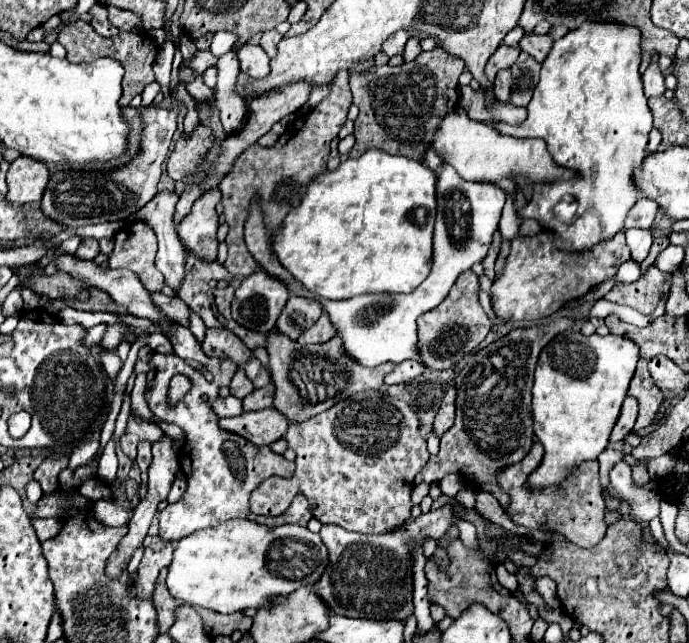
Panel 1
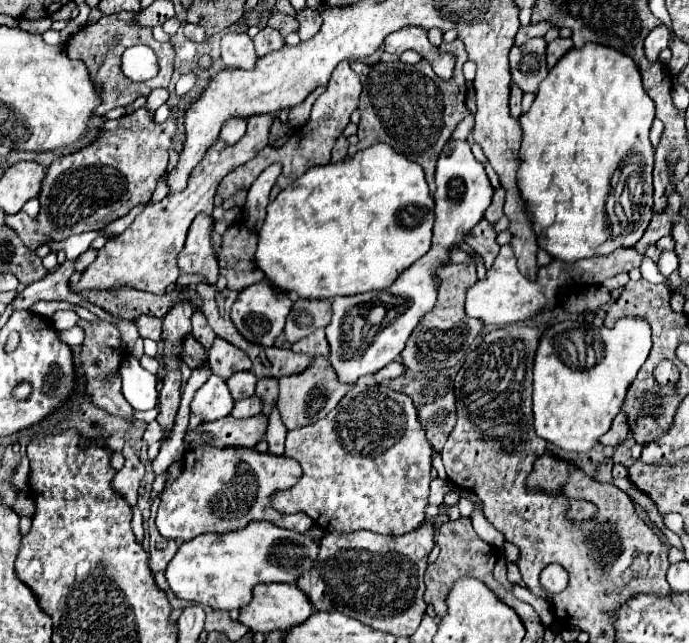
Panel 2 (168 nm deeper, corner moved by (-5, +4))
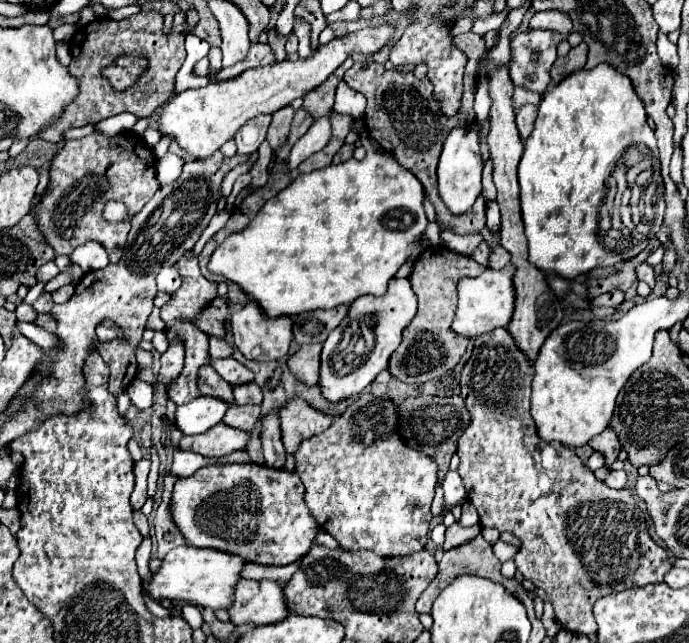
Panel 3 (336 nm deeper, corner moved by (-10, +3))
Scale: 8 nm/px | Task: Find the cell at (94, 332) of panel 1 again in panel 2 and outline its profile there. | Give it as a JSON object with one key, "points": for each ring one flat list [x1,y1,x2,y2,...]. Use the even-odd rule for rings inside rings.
{"points":[[73,327,73,329,67,329,67,331,57,331,57,337,59,337,59,341,63,341,65,345,69,345,73,351,77,351,79,345,83,343,83,329]]}

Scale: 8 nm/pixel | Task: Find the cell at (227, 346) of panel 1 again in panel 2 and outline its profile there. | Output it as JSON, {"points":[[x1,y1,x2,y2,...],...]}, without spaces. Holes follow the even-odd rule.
{"points":[[219,337,215,339,213,347,207,351,207,357,209,357,211,371,225,381,237,371,251,371,249,357,241,349,237,349,235,345,231,345]]}

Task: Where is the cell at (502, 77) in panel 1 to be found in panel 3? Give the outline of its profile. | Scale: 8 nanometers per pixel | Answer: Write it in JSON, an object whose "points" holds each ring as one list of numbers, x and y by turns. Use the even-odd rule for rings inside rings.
{"points":[[524,104,516,110,516,124,518,124,522,140,526,140,532,132,532,126,534,126,534,120,536,120,536,110,538,108,532,106,532,104]]}

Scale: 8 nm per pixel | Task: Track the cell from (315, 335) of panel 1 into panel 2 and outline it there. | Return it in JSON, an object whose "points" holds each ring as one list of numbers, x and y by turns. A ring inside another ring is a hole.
{"points":[[317,329,311,333,311,337,305,337,303,341,293,343,291,351,295,353,305,353,311,357,327,357,327,339,325,339,325,329]]}

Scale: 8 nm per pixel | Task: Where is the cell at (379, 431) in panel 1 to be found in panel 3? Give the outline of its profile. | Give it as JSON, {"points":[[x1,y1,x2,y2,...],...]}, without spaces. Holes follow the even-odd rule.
{"points":[[362,392,332,426,312,438,300,442,296,458,296,474,306,486,306,506,318,522,318,526,332,534,332,538,344,550,372,548,380,556,406,556,422,550,430,530,430,504,436,488,436,462,422,450,412,450,404,438,400,438,396,402,386,396,374,396]]}

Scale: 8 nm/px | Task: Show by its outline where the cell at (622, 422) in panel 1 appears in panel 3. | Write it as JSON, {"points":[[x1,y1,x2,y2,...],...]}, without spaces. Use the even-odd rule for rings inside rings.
{"points":[[606,428,602,434,594,436,594,438,590,440,590,446,592,446,594,450,598,450,598,452,602,452,602,454,606,456,606,464,608,464,608,466,616,462,618,452,622,450,620,440,616,438,616,432,614,432,612,428]]}

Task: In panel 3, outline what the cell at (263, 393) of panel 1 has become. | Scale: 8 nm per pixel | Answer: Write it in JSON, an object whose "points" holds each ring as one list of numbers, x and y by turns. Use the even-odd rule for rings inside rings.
{"points":[[232,404,224,416,224,424,240,428,240,430,252,430,260,420,260,406,236,406]]}

